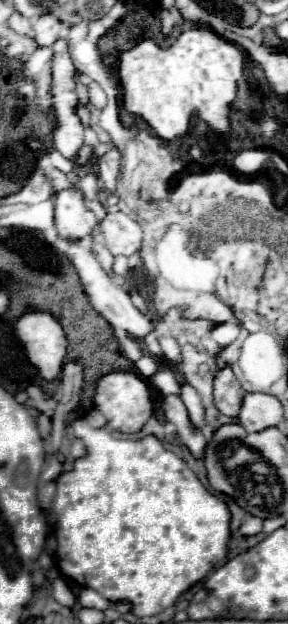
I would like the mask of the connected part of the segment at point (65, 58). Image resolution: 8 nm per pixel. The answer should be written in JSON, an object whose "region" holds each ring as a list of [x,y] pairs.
{"region":[[[60,37],[54,41],[54,89],[52,89],[52,107],[56,113],[56,129],[54,129],[54,147],[68,159],[72,159],[78,147],[84,143],[84,129],[80,119],[76,117],[78,97],[74,93],[72,81],[72,59],[68,53],[68,39]]]}

